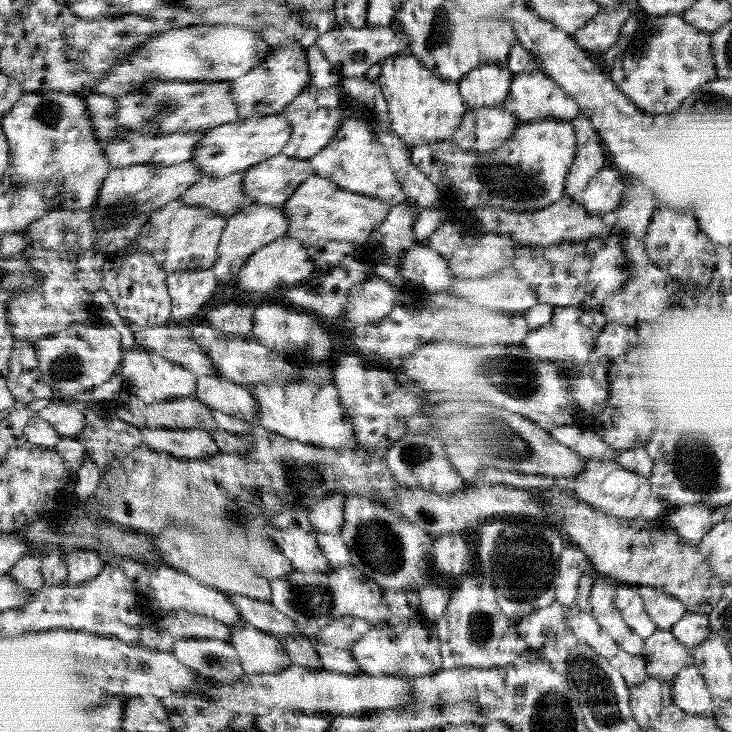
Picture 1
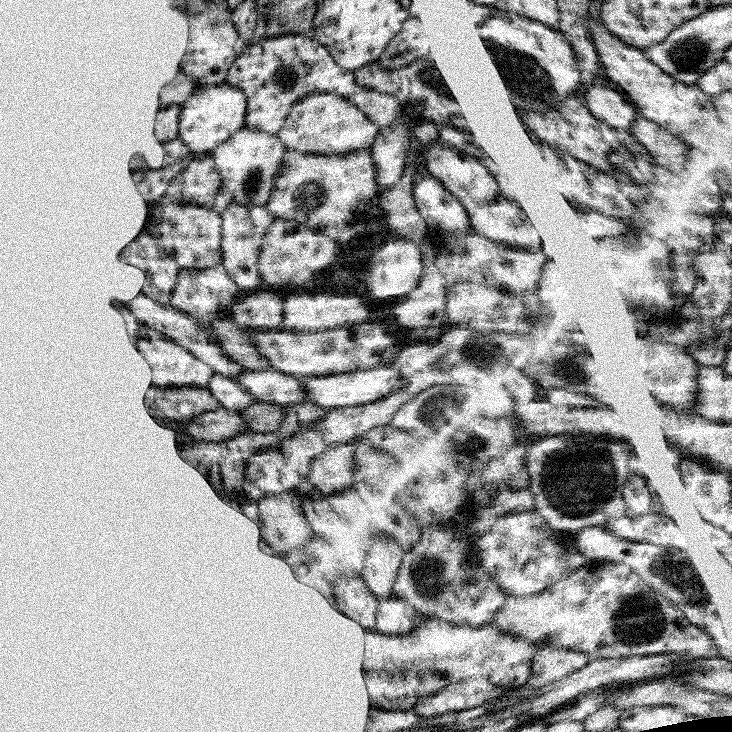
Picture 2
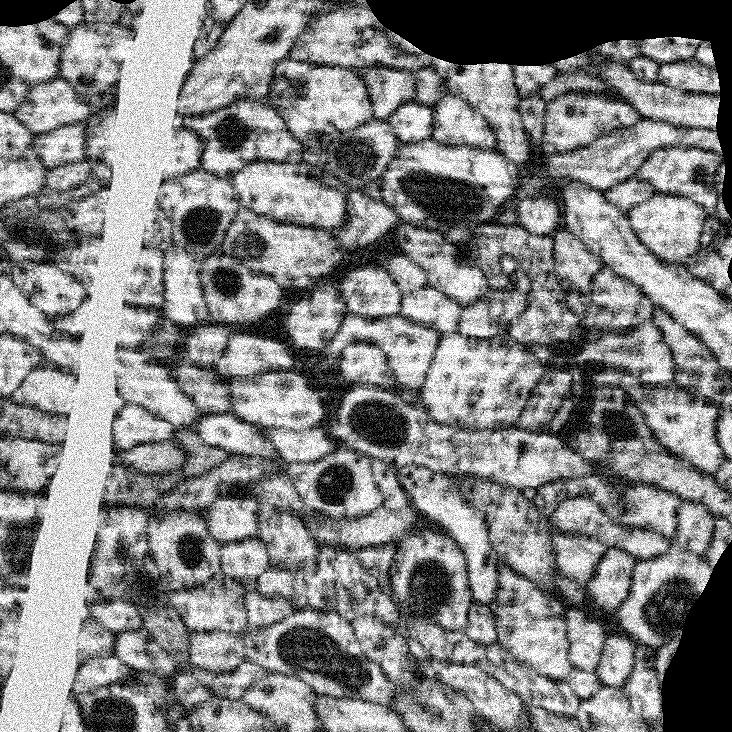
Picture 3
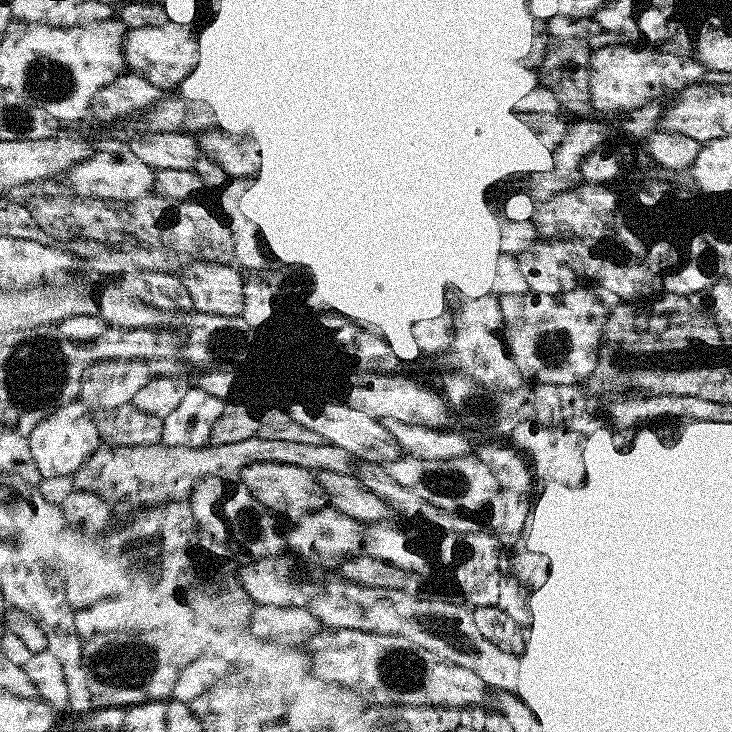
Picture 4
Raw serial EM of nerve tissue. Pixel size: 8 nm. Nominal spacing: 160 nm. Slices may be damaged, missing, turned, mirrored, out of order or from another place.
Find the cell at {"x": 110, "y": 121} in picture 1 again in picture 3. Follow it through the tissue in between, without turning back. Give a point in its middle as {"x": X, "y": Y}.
{"x": 67, "y": 145}

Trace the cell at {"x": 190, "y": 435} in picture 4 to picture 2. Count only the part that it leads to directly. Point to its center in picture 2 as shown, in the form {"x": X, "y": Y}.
{"x": 229, "y": 394}

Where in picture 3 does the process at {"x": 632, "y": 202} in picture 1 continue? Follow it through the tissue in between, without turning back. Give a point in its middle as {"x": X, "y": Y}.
{"x": 574, "y": 267}

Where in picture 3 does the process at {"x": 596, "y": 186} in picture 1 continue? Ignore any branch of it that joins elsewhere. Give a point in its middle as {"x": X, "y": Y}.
{"x": 539, "y": 215}

